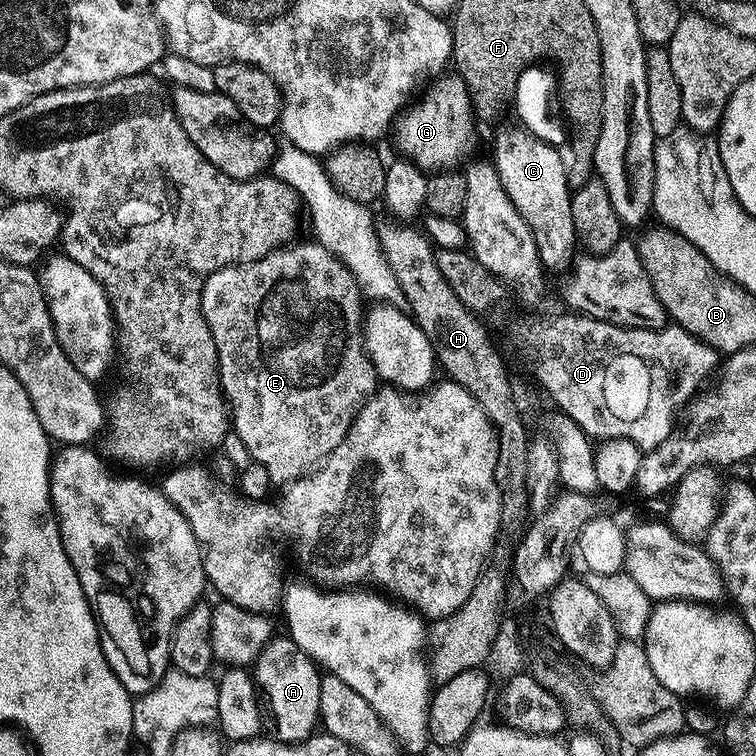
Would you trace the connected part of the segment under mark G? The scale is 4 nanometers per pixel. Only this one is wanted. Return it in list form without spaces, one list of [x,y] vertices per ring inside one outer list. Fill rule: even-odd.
[[[448,74],[437,79],[430,91],[416,106],[415,104],[399,119],[395,125],[396,144],[401,153],[408,155],[418,167],[436,170],[441,166],[452,166],[460,156],[460,143],[463,142],[464,124],[456,116],[467,114],[468,91],[464,81],[455,74]],[[449,75],[449,76],[448,76]],[[448,76],[448,77],[447,77]],[[445,79],[445,80],[444,80]]]

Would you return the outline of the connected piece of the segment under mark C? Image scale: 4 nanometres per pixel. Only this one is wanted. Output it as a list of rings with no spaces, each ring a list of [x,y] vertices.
[[[523,126],[500,128],[492,140],[490,159],[498,170],[498,178],[514,202],[514,210],[522,214],[534,242],[538,246],[540,263],[545,269],[567,269],[578,252],[574,218],[570,214],[572,192],[568,182],[566,160],[560,157],[561,149],[539,140]]]

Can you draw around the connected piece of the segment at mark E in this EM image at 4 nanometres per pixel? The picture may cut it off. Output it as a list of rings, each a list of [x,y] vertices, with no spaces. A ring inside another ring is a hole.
[[[292,242],[287,246],[275,248],[270,254],[266,254],[249,264],[233,264],[231,268],[218,270],[206,278],[204,289],[200,291],[200,309],[206,318],[206,326],[210,326],[210,334],[214,338],[216,370],[220,377],[220,391],[230,409],[231,431],[236,432],[238,438],[242,438],[242,446],[246,446],[246,450],[250,450],[253,461],[263,466],[266,474],[270,474],[273,485],[276,486],[280,486],[280,484],[284,486],[289,482],[303,480],[306,476],[315,472],[324,463],[325,456],[329,456],[344,441],[350,426],[356,421],[354,414],[340,414],[340,412],[330,414],[328,412],[330,404],[334,408],[342,406],[344,410],[350,412],[350,404],[342,396],[332,396],[332,384],[324,386],[324,332],[330,330],[330,326],[334,324],[334,302],[338,304],[340,312],[342,312],[342,308],[346,308],[346,318],[350,322],[356,320],[358,308],[366,308],[366,300],[361,295],[354,274],[341,262],[339,257],[331,253],[330,250],[323,248],[319,242],[311,242],[312,244],[296,243]]]

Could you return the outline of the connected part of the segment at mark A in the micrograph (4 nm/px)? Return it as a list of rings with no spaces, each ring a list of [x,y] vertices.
[[[277,635],[269,641],[254,665],[256,691],[262,705],[262,716],[275,739],[283,744],[297,744],[313,735],[320,724],[320,677],[321,669],[287,635]]]

